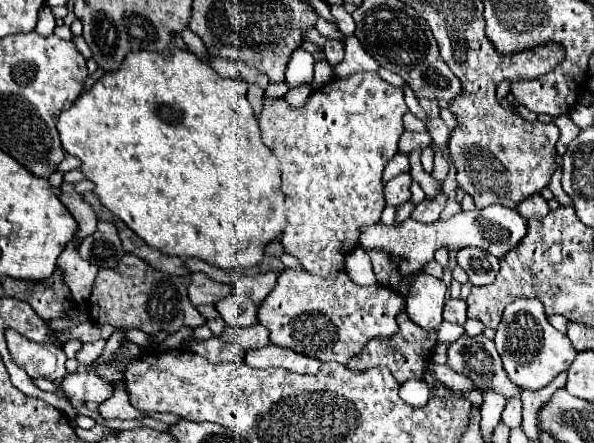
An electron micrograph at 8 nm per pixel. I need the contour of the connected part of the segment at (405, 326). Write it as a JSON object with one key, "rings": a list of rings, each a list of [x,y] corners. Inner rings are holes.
{"rings":[[[399,312],[397,324],[399,324],[399,332],[395,336],[369,340],[367,346],[363,348],[363,352],[355,360],[349,360],[347,366],[354,372],[369,369],[371,366],[387,366],[399,384],[403,384],[409,378],[421,378],[423,368],[427,364],[427,358],[429,358],[429,354],[431,354],[431,350],[435,346],[437,334],[411,324],[411,320],[409,320],[409,316],[405,312]]]}

